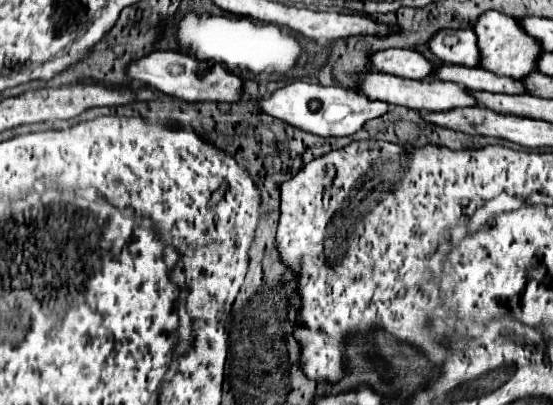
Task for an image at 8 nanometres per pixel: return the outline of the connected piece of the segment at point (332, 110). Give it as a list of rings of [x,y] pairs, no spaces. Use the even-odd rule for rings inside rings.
[[[293,81],[291,85],[275,91],[273,95],[265,97],[261,101],[261,109],[277,119],[283,119],[285,123],[291,123],[293,127],[299,127],[307,133],[315,133],[321,137],[349,137],[359,127],[363,127],[369,119],[377,119],[379,115],[385,115],[389,111],[389,103],[367,99],[367,95],[343,89],[343,87],[323,87],[319,83],[305,83],[305,81]],[[309,101],[321,101],[319,111],[309,109]]]

